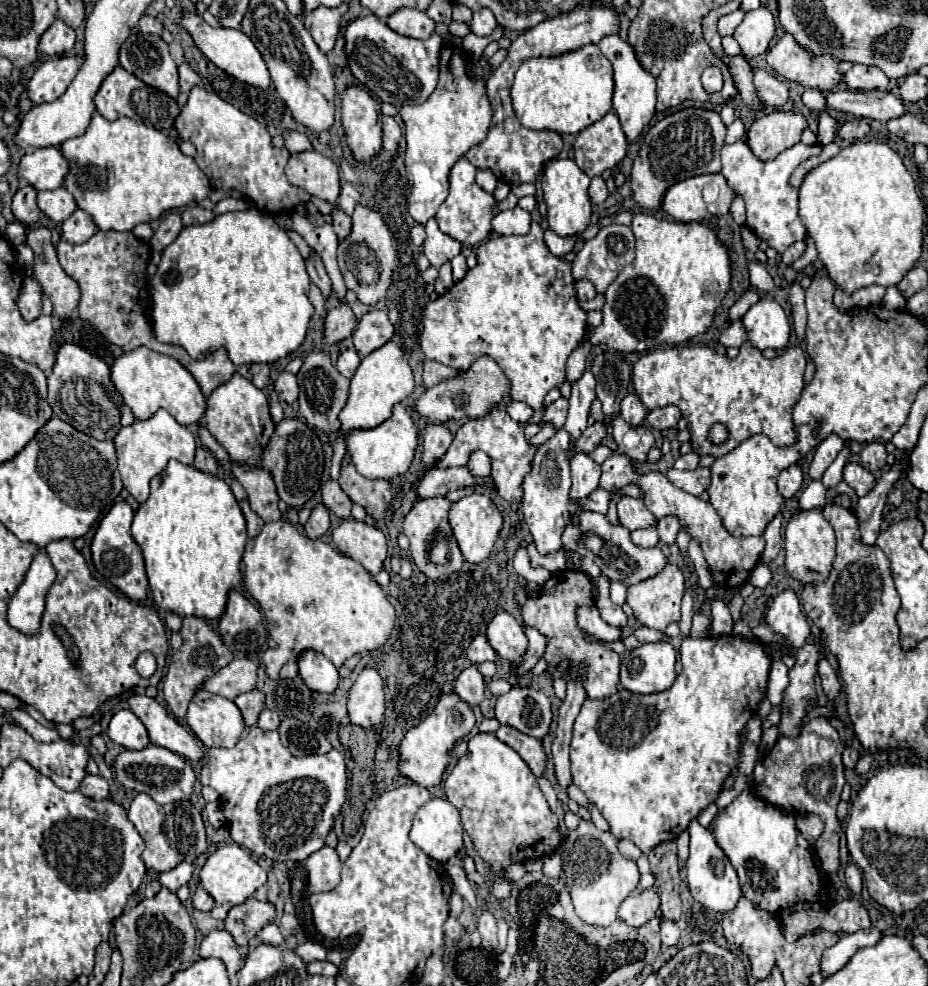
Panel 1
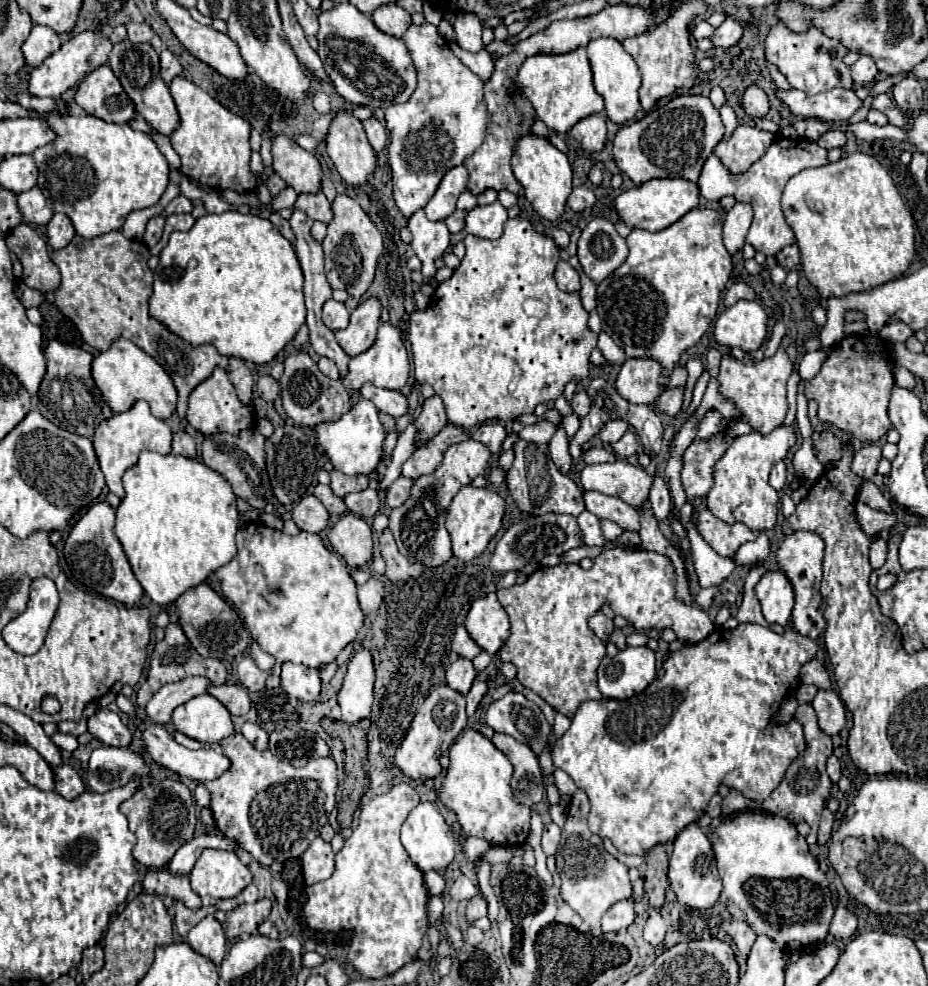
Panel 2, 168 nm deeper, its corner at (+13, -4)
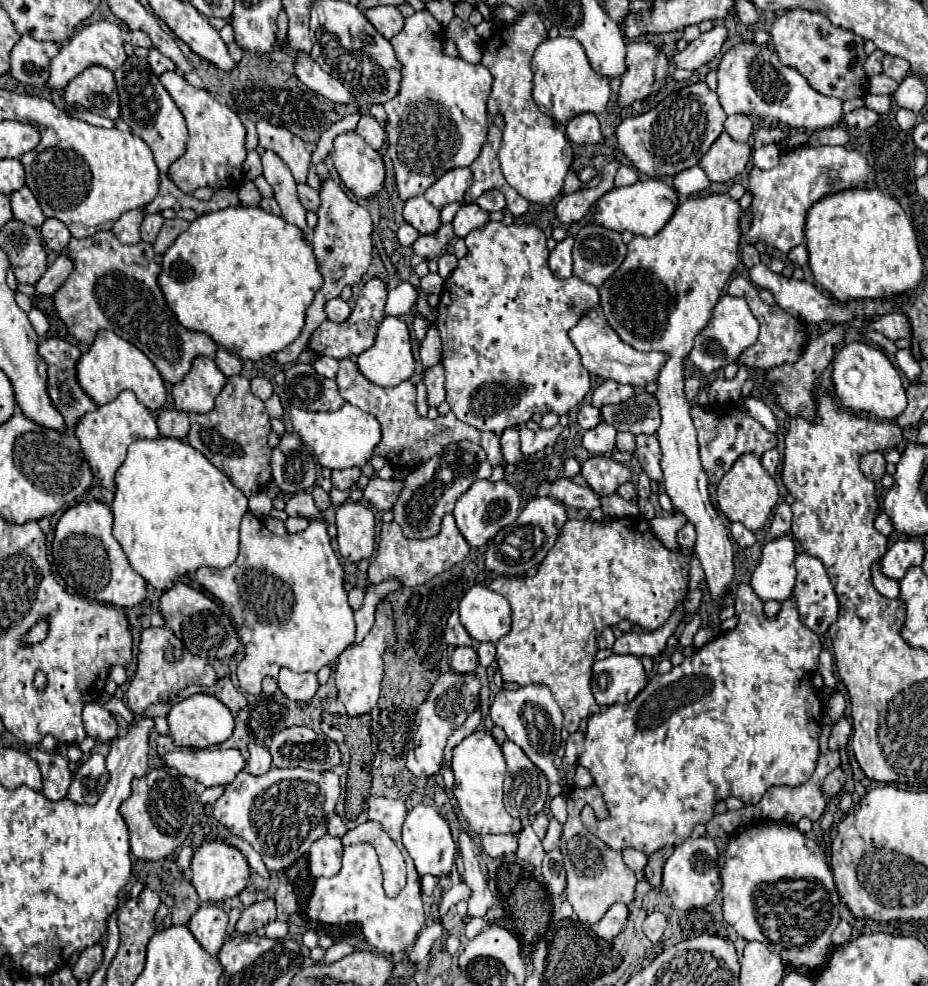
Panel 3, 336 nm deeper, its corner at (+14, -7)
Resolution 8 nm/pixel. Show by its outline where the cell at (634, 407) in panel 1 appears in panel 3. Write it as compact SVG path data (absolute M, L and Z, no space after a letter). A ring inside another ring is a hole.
M599 423L597 427L585 431L583 435L583 447L591 455L605 455L615 449L615 435L617 431L609 427L609 423Z

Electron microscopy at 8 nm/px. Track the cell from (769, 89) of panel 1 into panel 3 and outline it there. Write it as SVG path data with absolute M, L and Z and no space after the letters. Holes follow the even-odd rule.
M729 115L725 121L725 133L729 133L735 141L747 143L751 137L751 121L747 115Z

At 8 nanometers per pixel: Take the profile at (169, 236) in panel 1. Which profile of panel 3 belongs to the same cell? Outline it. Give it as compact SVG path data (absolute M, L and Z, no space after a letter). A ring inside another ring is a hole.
M159 213L157 215L145 215L145 219L141 223L141 239L147 243L153 243L161 225L163 225L163 217Z

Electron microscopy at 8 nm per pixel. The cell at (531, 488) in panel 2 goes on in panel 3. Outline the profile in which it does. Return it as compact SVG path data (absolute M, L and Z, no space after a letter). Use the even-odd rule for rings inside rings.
M515 427L505 429L501 435L501 449L505 455L507 463L517 463L521 461L525 455L519 451L519 431Z

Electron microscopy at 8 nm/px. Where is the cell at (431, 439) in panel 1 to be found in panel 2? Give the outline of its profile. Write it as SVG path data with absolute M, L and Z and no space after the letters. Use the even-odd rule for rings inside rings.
M438 396L424 400L422 404L422 412L420 416L414 420L416 426L416 448L422 448L422 444L426 444L426 440L432 440L444 426L446 426L448 418L444 412L444 404Z

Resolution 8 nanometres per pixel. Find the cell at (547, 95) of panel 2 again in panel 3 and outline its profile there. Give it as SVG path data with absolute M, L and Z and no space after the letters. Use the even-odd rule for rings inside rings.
M555 37L541 43L533 55L531 69L535 73L533 77L533 99L537 107L557 119L559 123L567 123L575 115L581 113L601 113L605 111L611 87L609 79L603 75L597 75L593 67L589 65L589 59L581 47L581 43L573 37Z

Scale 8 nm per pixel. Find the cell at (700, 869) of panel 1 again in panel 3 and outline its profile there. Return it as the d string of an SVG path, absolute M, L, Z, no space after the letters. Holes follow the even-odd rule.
M689 837L685 843L677 845L673 855L663 865L663 891L669 895L673 907L695 909L709 905L721 891L719 877L719 855L713 839L709 837Z

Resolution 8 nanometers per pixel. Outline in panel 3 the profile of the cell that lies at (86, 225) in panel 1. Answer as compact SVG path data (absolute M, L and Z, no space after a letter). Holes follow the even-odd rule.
M45 219L45 223L41 225L41 235L43 235L47 247L55 253L61 253L71 241L69 229L59 219Z

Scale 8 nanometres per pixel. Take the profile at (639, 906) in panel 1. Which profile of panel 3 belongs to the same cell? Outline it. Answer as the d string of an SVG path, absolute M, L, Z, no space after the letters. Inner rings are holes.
M615 903L609 907L609 911L603 915L603 919L597 923L597 935L605 941L611 941L613 937L617 937L627 921L627 905L625 903Z

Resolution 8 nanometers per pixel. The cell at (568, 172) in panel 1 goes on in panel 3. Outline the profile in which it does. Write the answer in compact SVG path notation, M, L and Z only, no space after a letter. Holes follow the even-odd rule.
M527 13L527 15L519 15L515 19L515 23L505 25L501 29L495 31L497 35L489 37L483 45L483 59L481 65L485 65L491 75L493 75L493 91L489 95L487 101L487 111L491 115L503 115L505 127L503 127L503 141L501 141L501 151L499 151L499 161L501 161L501 169L503 175L507 179L507 183L527 201L531 203L551 203L563 189L563 179L569 171L569 165L573 161L573 149L569 139L565 137L565 133L561 131L561 125L539 111L539 107L533 101L531 89L533 89L533 71L531 71L531 57L535 47L539 47L545 39L547 39L547 31L545 25L541 21L541 17L537 13Z

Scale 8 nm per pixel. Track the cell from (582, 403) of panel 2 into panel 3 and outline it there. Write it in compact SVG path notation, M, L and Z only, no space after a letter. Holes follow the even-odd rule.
M583 405L577 413L577 421L583 429L593 429L601 423L601 411L595 409L593 405Z

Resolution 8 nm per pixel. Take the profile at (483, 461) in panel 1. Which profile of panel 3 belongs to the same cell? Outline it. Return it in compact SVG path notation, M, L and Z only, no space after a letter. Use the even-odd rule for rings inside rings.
M471 441L449 443L441 453L433 455L427 463L413 469L405 487L395 503L395 521L403 527L405 537L411 539L427 539L439 533L439 525L445 513L453 511L455 501L463 495L477 479L489 479L493 473L483 447Z

